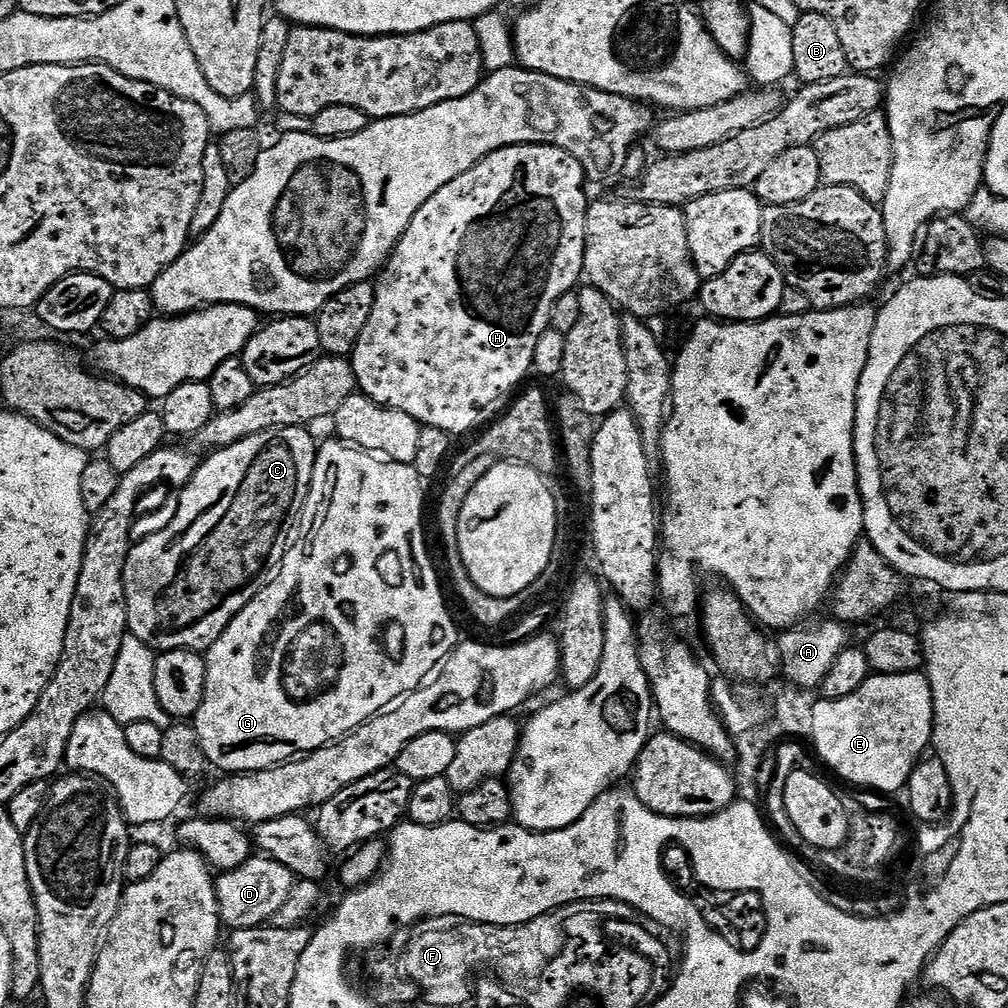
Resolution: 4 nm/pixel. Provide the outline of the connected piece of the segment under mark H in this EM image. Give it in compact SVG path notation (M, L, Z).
M515 144L509 148L499 148L496 152L491 152L485 160L479 160L477 164L470 170L466 170L461 176L455 176L454 179L446 186L442 186L442 190L438 190L438 194L430 197L418 210L418 214L414 214L414 218L410 222L410 226L402 234L402 238L396 243L396 249L393 250L388 258L387 264L380 269L374 280L376 293L374 294L374 306L370 310L370 318L366 322L366 326L362 326L362 334L358 338L356 345L352 350L350 363L354 374L356 375L356 387L363 395L370 397L375 404L382 405L383 408L393 408L394 410L402 410L402 414L410 414L410 418L414 418L422 426L429 428L441 428L449 434L457 434L456 432L468 432L476 424L476 419L480 416L483 408L488 408L495 402L499 396L504 396L511 390L515 384L520 384L524 380L524 375L533 371L532 359L534 358L535 347L538 344L539 336L550 328L552 318L552 307L558 298L562 298L562 294L573 291L581 283L582 273L584 270L584 218L588 213L590 196L584 193L584 183L586 177L584 167L574 158L570 158L570 154L566 154L566 150L555 148L549 144Z

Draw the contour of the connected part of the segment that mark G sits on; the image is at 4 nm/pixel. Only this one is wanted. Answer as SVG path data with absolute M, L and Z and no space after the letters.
M339 438L331 439L317 447L314 474L308 487L308 496L304 500L308 504L308 512L303 512L304 532L300 532L300 544L292 548L292 556L288 556L284 572L259 599L254 598L245 603L244 609L232 619L227 630L212 643L206 653L208 681L204 701L194 717L194 727L209 765L213 769L221 768L224 774L273 768L276 764L293 759L297 754L307 754L333 740L341 740L359 724L365 724L378 710L382 710L386 702L417 687L429 675L428 664L432 670L439 669L458 643L456 624L448 613L448 604L444 601L436 568L424 545L424 492L420 489L420 475L410 464L394 464L362 448L354 448Z

